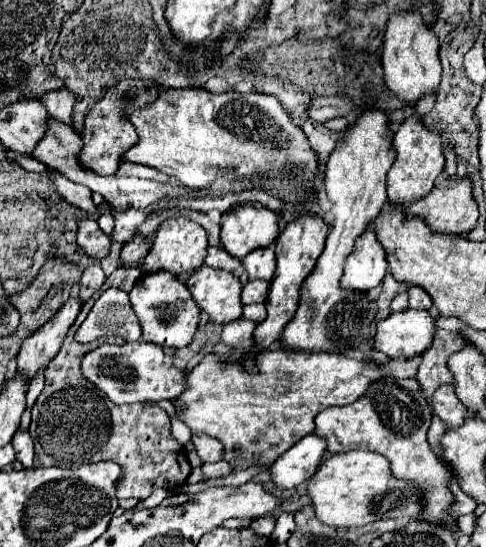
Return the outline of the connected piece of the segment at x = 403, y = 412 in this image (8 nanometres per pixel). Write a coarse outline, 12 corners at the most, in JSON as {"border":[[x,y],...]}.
{"border":[[384,377],[316,415],[326,451],[368,449],[418,483],[420,519],[444,527],[450,471],[426,441],[416,379]]}

